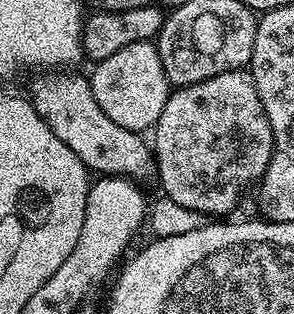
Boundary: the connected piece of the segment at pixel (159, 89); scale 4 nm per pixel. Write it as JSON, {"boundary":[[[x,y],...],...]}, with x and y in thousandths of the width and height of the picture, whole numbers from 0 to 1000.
{"boundary":[[[520,134],[422,143],[408,169],[330,191],[323,213],[333,217],[303,229],[299,248],[327,322],[340,322],[340,347],[354,347],[395,398],[422,398],[422,411],[507,420],[537,389],[544,360],[558,360],[558,334],[585,287],[558,232],[558,207],[544,207],[534,146]]]}

